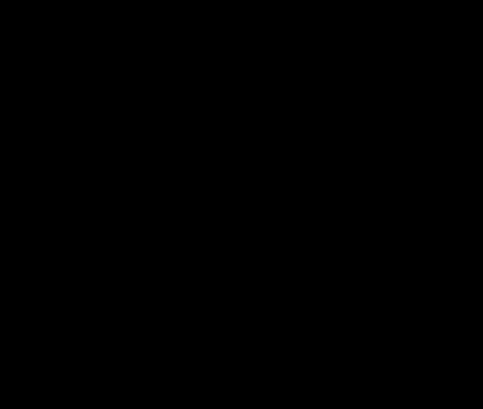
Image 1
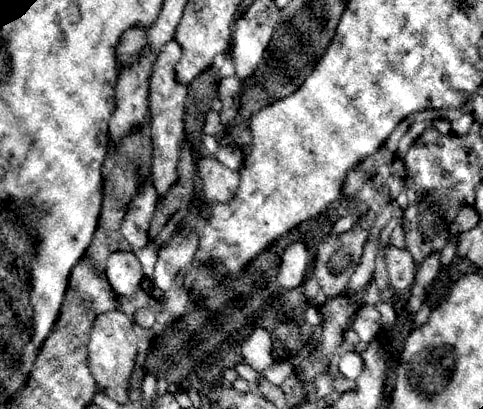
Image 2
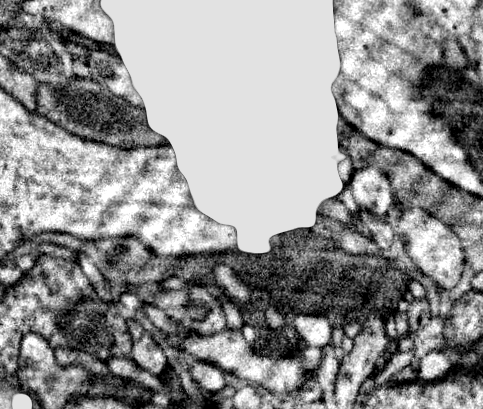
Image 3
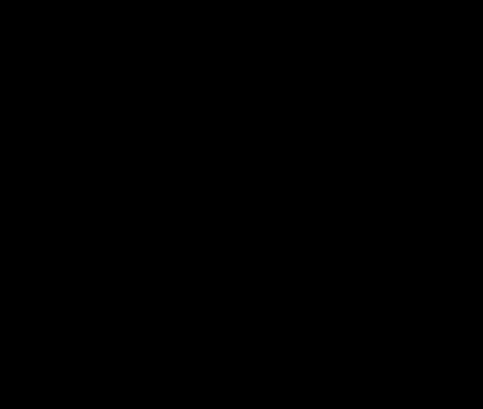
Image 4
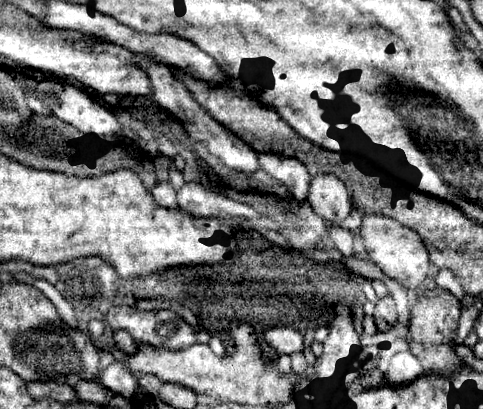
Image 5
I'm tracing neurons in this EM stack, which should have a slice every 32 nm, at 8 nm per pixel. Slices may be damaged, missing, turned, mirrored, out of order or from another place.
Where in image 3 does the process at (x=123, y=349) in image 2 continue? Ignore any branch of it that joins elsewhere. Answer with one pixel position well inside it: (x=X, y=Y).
(x=436, y=250)

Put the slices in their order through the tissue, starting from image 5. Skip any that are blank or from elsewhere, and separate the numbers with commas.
5, 3, 2

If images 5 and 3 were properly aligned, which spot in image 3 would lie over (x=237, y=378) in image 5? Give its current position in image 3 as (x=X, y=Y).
(x=265, y=363)

